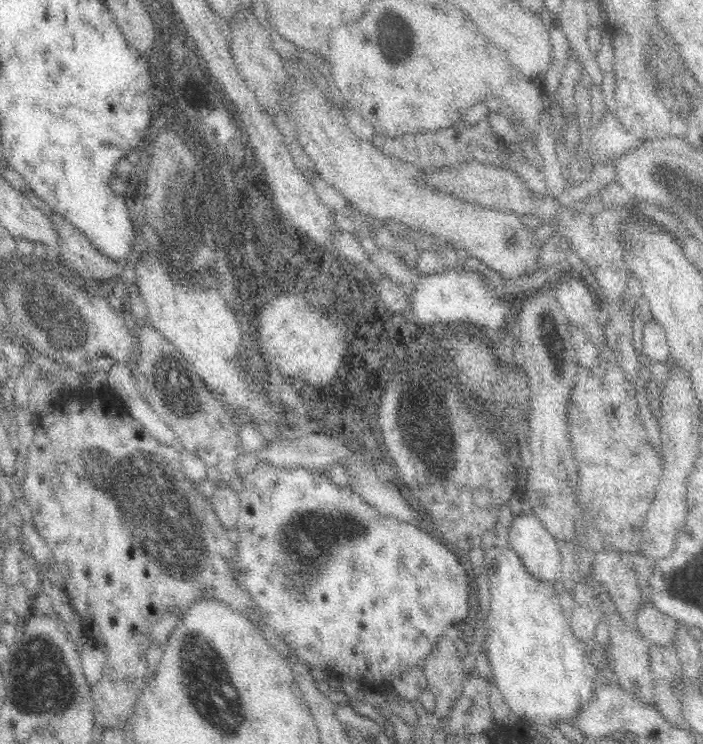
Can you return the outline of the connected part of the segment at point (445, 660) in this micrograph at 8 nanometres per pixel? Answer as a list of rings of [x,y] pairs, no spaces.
[[[448,626],[422,664],[426,688],[435,698],[434,715],[438,718],[449,714],[460,696],[465,679],[463,661],[458,659],[454,647],[459,636],[453,626]]]

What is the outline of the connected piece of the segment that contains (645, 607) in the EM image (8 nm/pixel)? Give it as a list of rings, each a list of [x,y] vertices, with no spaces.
[[[640,600],[634,610],[634,626],[649,643],[656,645],[673,644],[676,632],[676,621],[660,612],[658,607],[648,601]]]

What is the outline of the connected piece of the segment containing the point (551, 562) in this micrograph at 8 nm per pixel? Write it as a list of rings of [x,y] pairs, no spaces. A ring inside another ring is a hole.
[[[535,514],[514,519],[509,531],[510,548],[524,560],[524,569],[539,582],[558,587],[561,580],[559,544],[546,532]]]

